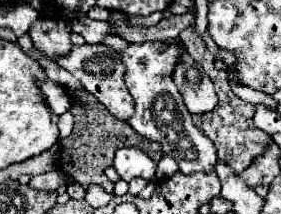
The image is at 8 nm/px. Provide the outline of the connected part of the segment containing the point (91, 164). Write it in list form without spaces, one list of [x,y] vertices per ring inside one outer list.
[[[65,87],[65,91],[71,97],[71,113],[75,117],[75,127],[73,133],[67,139],[61,139],[61,153],[59,153],[59,169],[71,177],[77,183],[83,185],[85,189],[89,185],[101,185],[107,193],[113,193],[113,181],[103,173],[103,169],[107,165],[111,165],[113,155],[117,149],[121,147],[139,147],[141,151],[145,151],[155,163],[163,157],[163,151],[159,149],[159,143],[153,143],[145,137],[141,137],[139,133],[135,133],[135,129],[131,129],[131,125],[127,121],[119,121],[117,117],[111,117],[109,109],[99,105],[99,101],[95,101],[95,97],[91,97],[91,93],[87,91],[75,91],[71,87]]]

